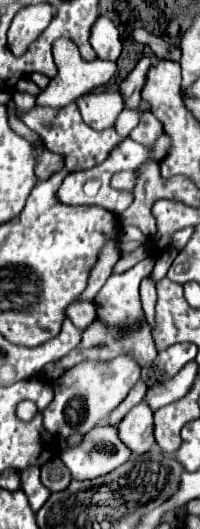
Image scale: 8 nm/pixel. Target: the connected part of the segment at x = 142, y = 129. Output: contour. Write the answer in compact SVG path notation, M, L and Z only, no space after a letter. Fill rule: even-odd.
M148 112L142 114L142 119L140 119L140 125L136 129L132 129L130 137L142 145L152 145L160 135L162 135L162 125L156 117Z

